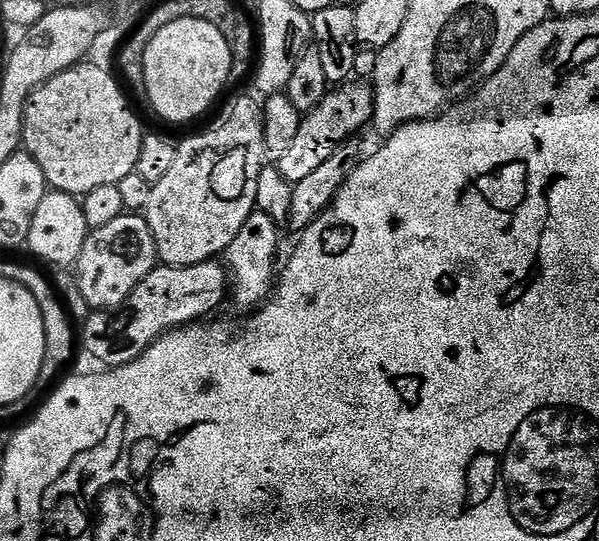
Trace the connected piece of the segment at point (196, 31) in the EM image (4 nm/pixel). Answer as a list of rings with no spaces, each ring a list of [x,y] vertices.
[[[180,17],[150,36],[139,68],[145,76],[145,93],[154,111],[163,120],[181,125],[203,116],[212,107],[235,66],[231,47],[227,47],[219,27],[198,17]]]

